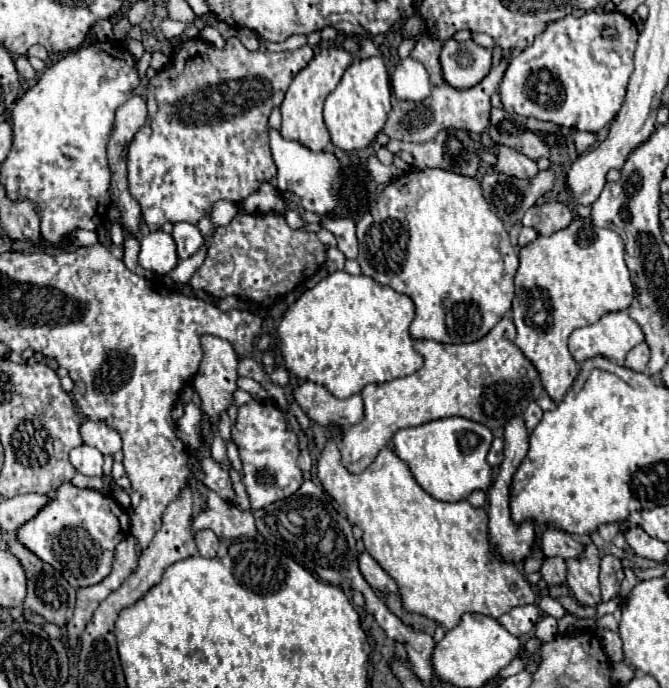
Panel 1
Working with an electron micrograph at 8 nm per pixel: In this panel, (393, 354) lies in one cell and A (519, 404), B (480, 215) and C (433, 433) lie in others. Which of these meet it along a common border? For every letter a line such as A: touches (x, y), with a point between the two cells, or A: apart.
A: touches (400, 377)
B: touches (399, 293)
C: apart

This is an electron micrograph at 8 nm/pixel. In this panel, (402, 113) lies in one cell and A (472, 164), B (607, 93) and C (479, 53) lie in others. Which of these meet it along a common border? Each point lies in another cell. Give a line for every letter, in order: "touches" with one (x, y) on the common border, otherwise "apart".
A: touches (428, 139)
B: touches (504, 73)
C: touches (468, 87)

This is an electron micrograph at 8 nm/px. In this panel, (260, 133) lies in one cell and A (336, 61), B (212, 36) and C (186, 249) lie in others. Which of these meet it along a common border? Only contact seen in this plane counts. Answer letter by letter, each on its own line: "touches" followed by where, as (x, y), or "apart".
A: touches (295, 75)
B: touches (211, 44)
C: touches (186, 221)

